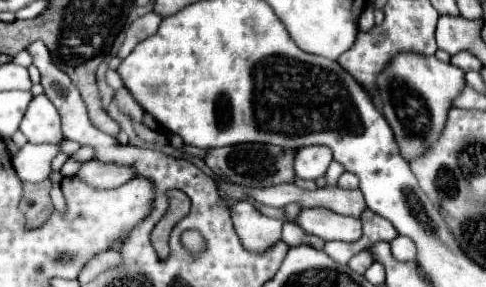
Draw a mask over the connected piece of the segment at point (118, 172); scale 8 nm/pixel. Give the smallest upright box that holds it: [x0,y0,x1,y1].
[76,161,134,189]

